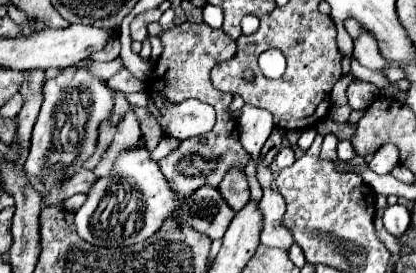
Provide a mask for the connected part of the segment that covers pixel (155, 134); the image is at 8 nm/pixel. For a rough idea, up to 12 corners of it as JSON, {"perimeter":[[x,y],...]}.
{"perimeter":[[133,107],[147,147],[155,149],[163,133],[147,107]]}

